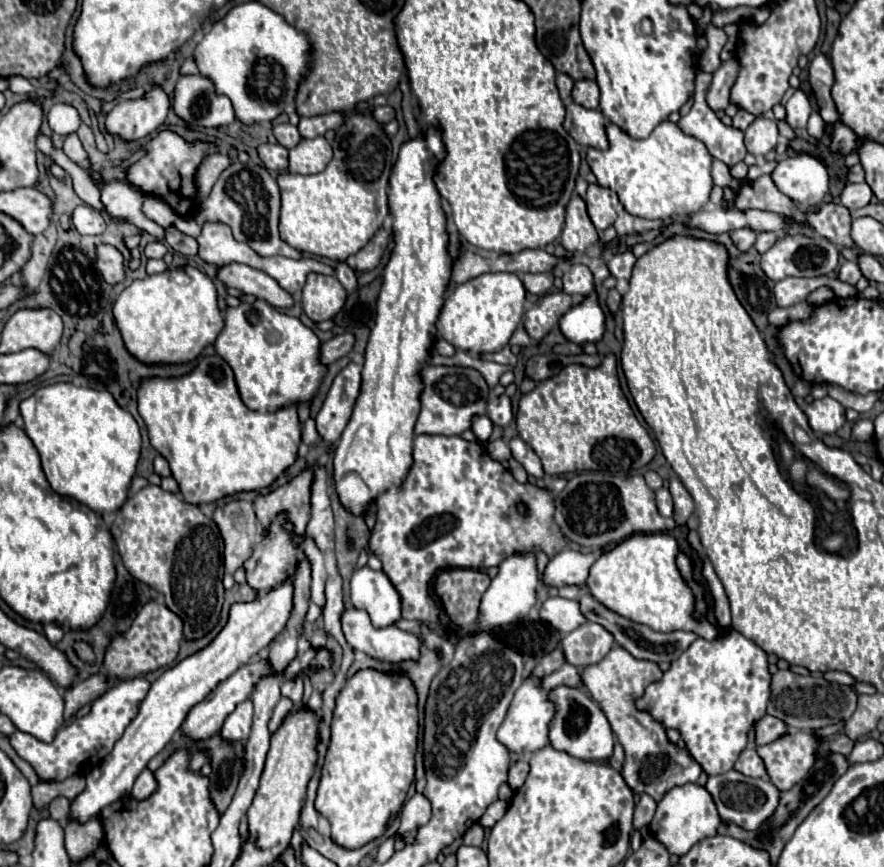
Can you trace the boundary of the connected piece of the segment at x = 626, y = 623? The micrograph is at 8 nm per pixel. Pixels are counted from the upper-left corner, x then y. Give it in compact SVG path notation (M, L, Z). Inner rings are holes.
M582 595L578 597L578 605L580 605L580 611L582 615L592 621L592 623L598 623L602 625L612 637L614 637L614 643L618 643L620 647L624 647L632 657L636 659L646 659L646 661L654 661L658 665L668 665L670 661L674 661L674 657L678 657L678 653L682 653L682 649L688 649L690 641L694 641L694 633L690 631L672 631L672 633L658 633L658 631L652 631L650 627L646 625L640 625L640 623L634 623L610 609L606 609L600 601L596 601L592 595Z

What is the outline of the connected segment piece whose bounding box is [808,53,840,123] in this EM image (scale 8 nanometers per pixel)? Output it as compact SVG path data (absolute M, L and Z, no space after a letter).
M820 53L810 61L808 81L810 81L810 87L816 95L816 101L818 101L820 115L822 115L824 123L838 121L840 117L838 117L838 111L836 111L834 101L830 97L830 89L832 89L832 83L834 83L834 71L832 71L832 65L830 65L826 55Z

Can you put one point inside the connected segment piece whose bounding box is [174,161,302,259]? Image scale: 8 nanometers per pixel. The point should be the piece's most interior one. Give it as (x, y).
(244, 195)

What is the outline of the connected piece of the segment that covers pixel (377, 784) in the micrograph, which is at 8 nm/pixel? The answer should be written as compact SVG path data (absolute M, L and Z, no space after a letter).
M374 669L358 671L338 695L332 739L322 767L322 779L314 801L316 811L330 821L332 841L344 849L358 849L380 835L384 835L388 823L398 815L406 791L414 781L414 753L418 743L418 709L416 689L406 677L384 675Z

